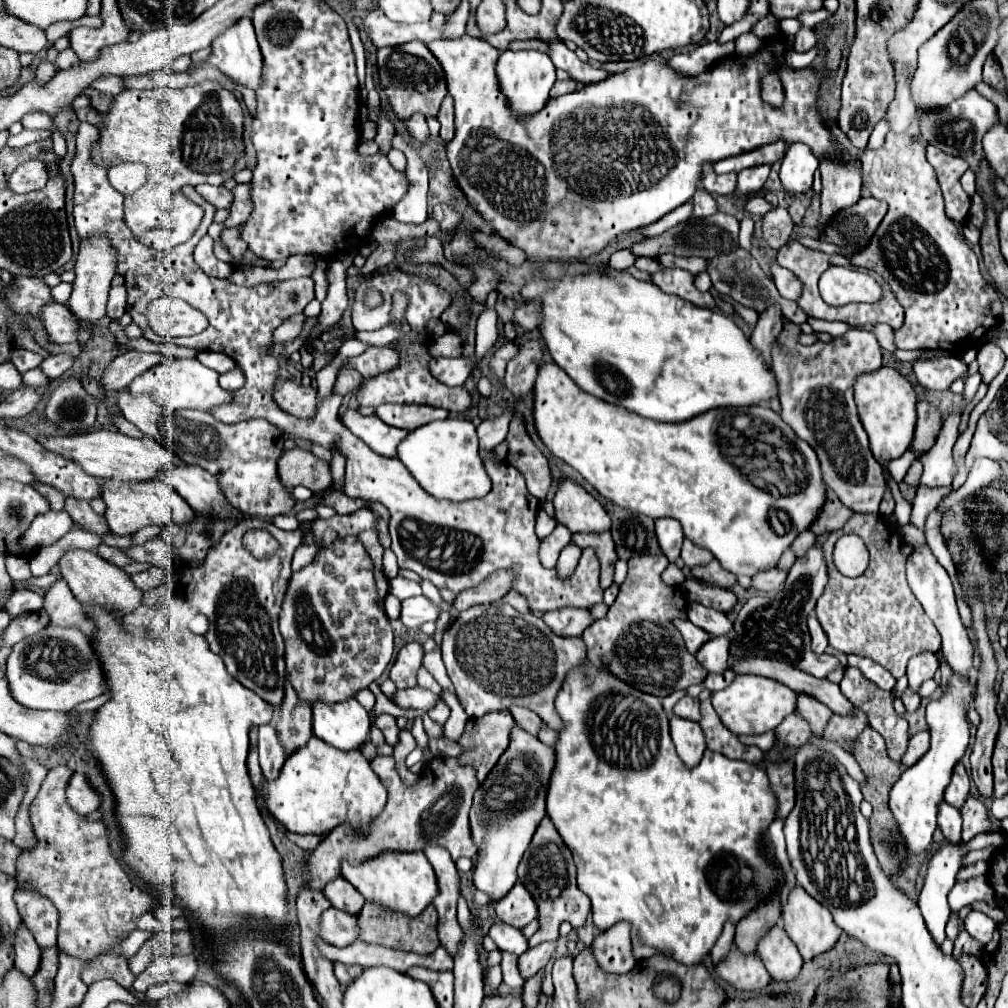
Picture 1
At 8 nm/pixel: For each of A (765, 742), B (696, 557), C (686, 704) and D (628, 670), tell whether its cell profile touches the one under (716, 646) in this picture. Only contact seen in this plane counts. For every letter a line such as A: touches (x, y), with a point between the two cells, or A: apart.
A: apart
B: apart
C: apart
D: touches (700, 663)

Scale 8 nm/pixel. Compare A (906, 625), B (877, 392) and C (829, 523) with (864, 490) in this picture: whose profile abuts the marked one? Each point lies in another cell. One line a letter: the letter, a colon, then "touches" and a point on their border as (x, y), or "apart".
A: touches (865, 512)
B: touches (859, 417)
C: touches (839, 499)

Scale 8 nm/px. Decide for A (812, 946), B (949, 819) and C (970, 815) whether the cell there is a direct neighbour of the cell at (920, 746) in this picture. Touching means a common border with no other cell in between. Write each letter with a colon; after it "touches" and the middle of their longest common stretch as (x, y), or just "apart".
A: apart
B: apart
C: apart

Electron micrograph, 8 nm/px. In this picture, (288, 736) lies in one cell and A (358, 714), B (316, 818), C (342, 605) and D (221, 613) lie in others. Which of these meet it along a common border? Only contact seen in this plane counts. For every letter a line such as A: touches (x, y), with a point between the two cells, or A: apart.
A: touches (311, 719)
B: touches (299, 747)
C: touches (297, 691)
D: touches (284, 691)

